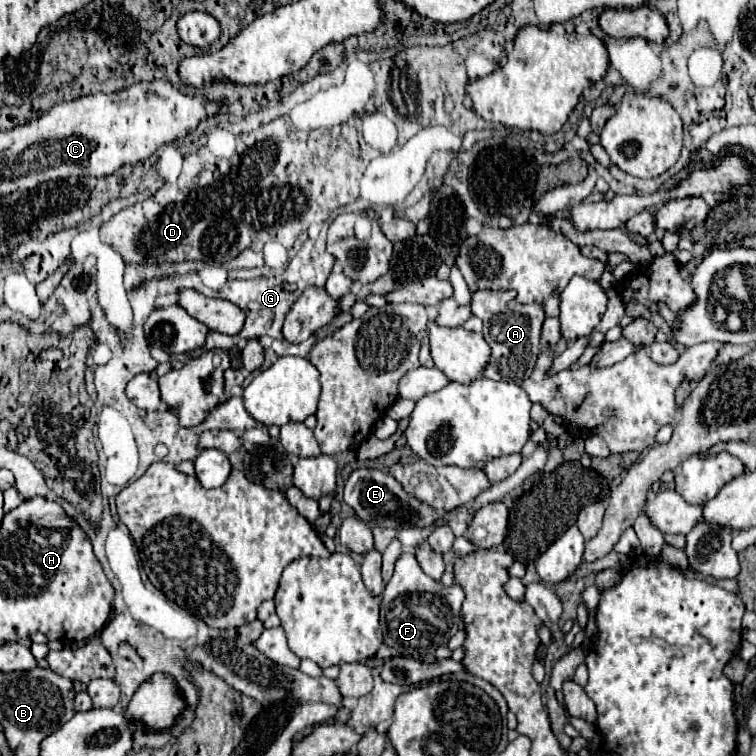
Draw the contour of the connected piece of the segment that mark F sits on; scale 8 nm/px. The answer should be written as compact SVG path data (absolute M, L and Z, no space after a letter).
M403 552L403 556L399 556L399 560L395 562L395 572L383 592L381 628L385 644L401 656L411 656L423 662L433 660L435 650L447 644L449 638L457 632L463 600L465 592L461 586L447 588L441 582L429 578L415 560L415 554Z

